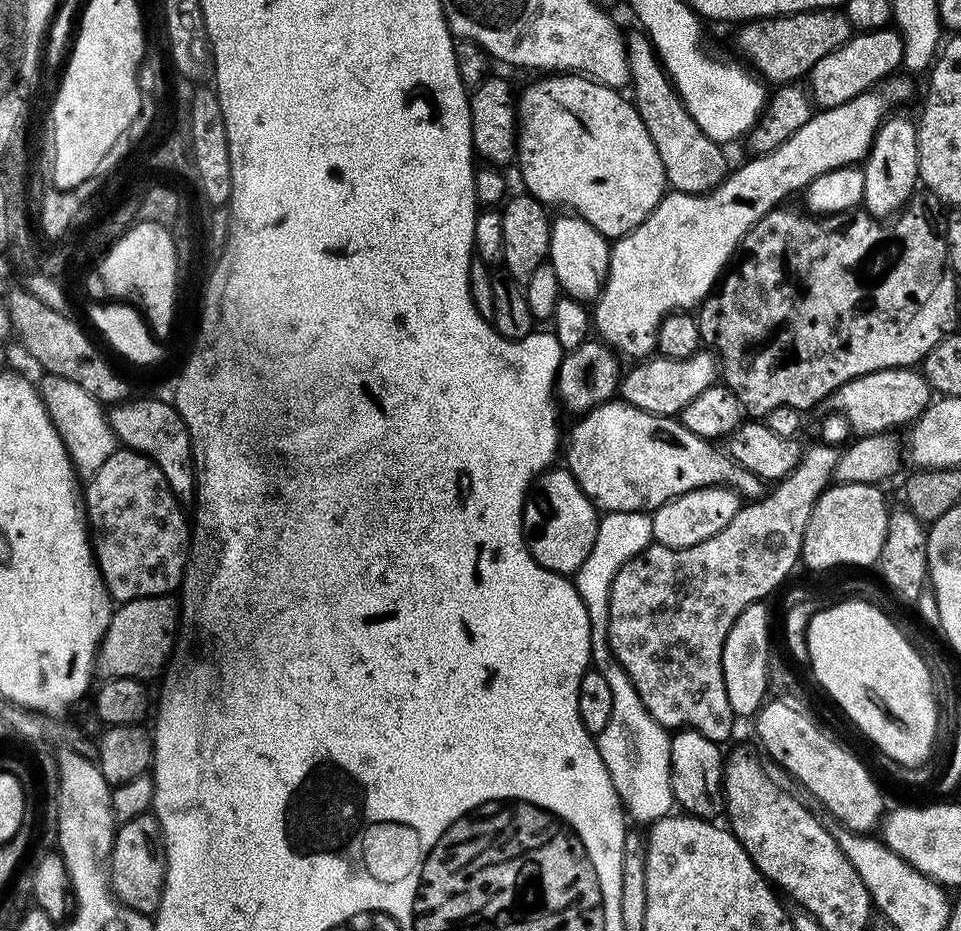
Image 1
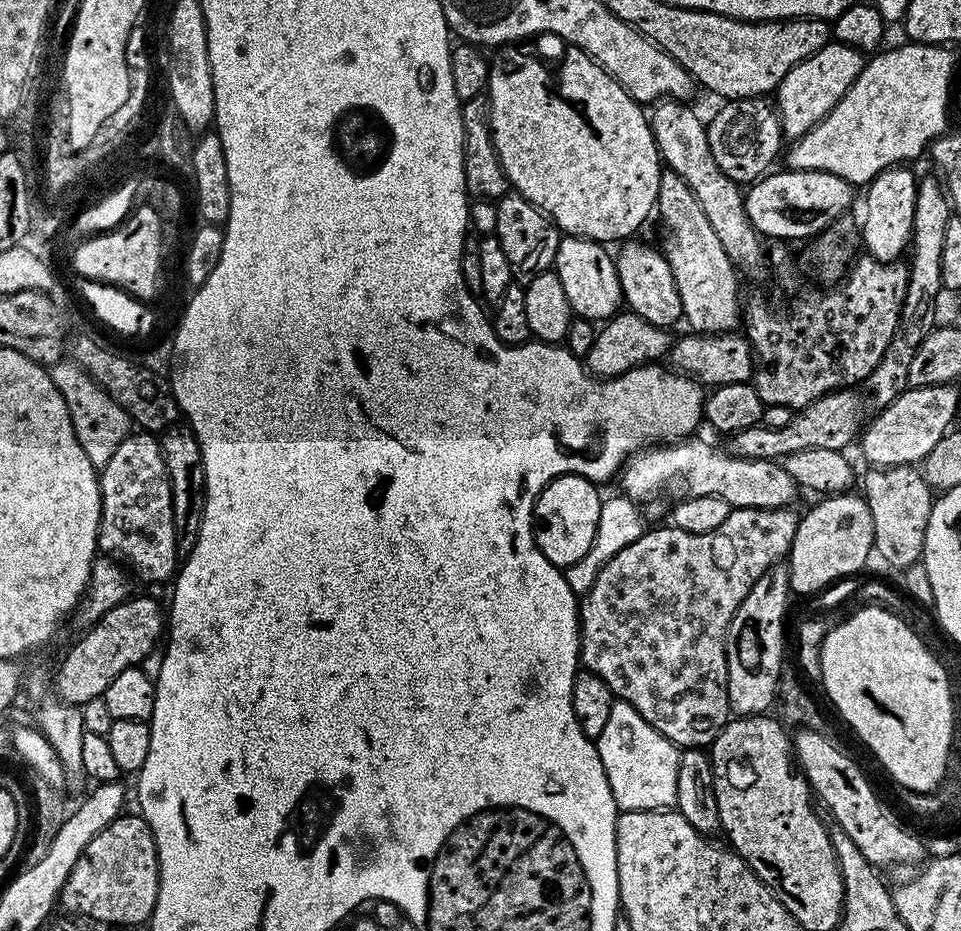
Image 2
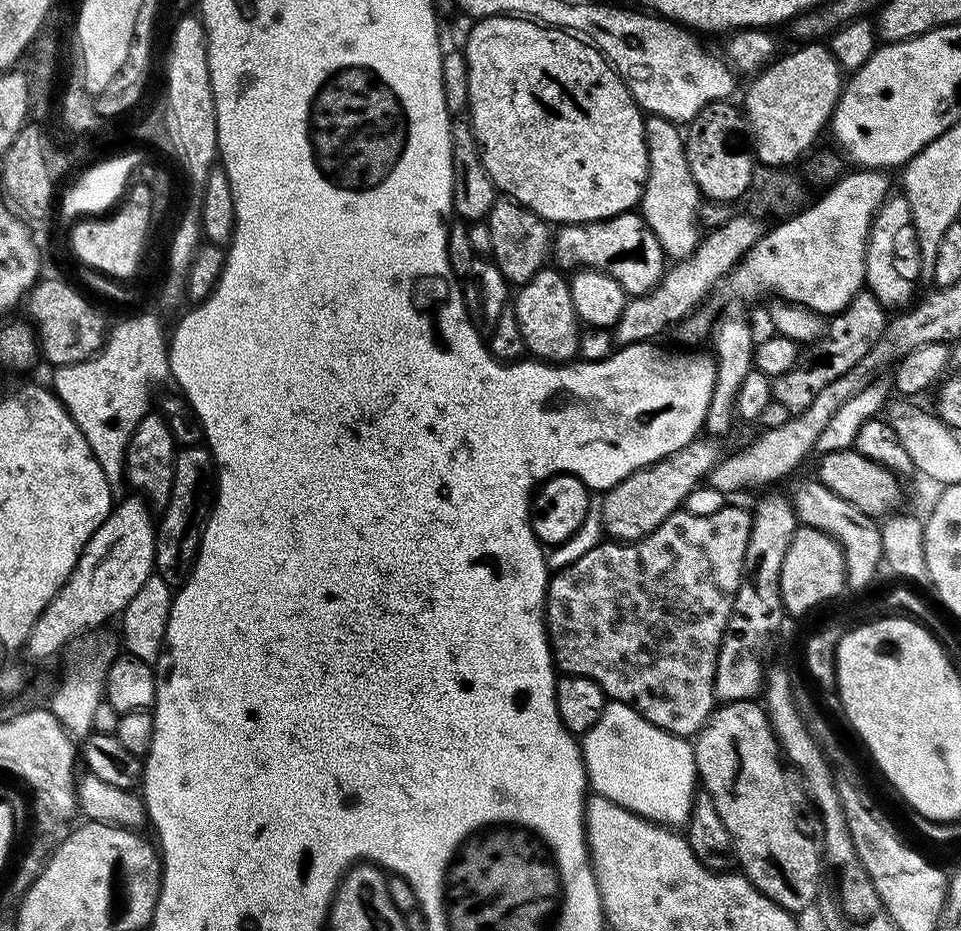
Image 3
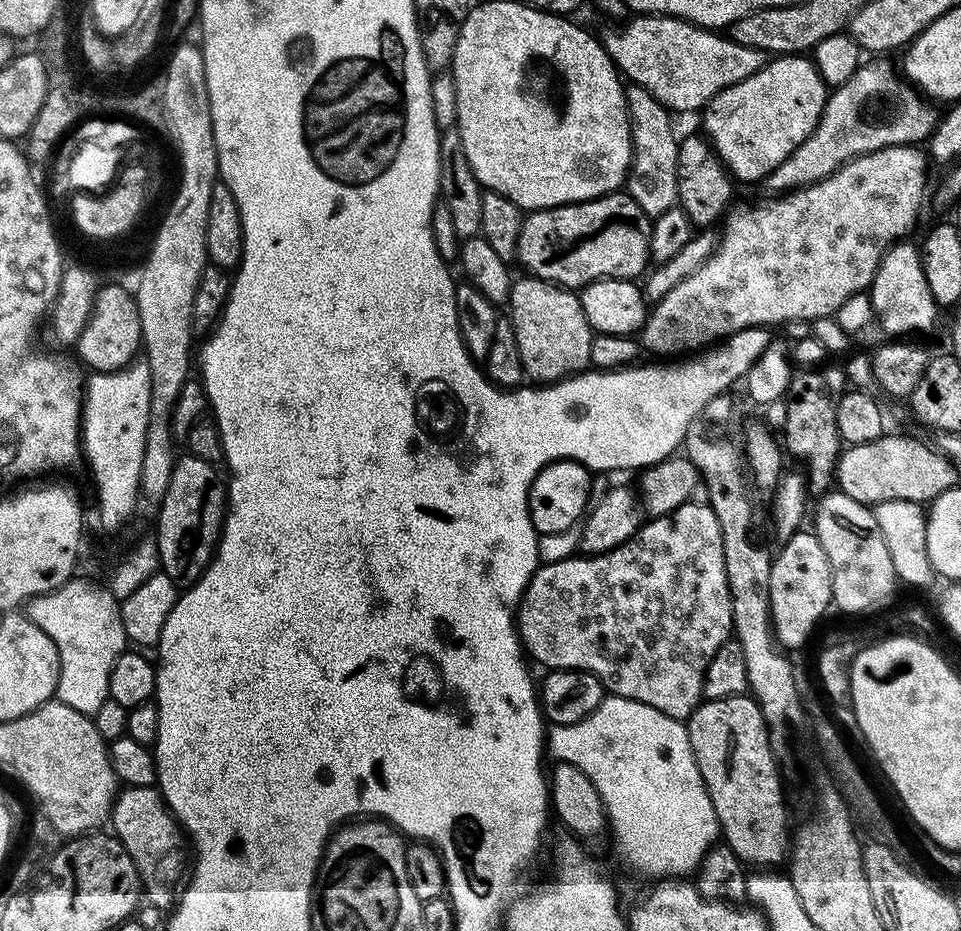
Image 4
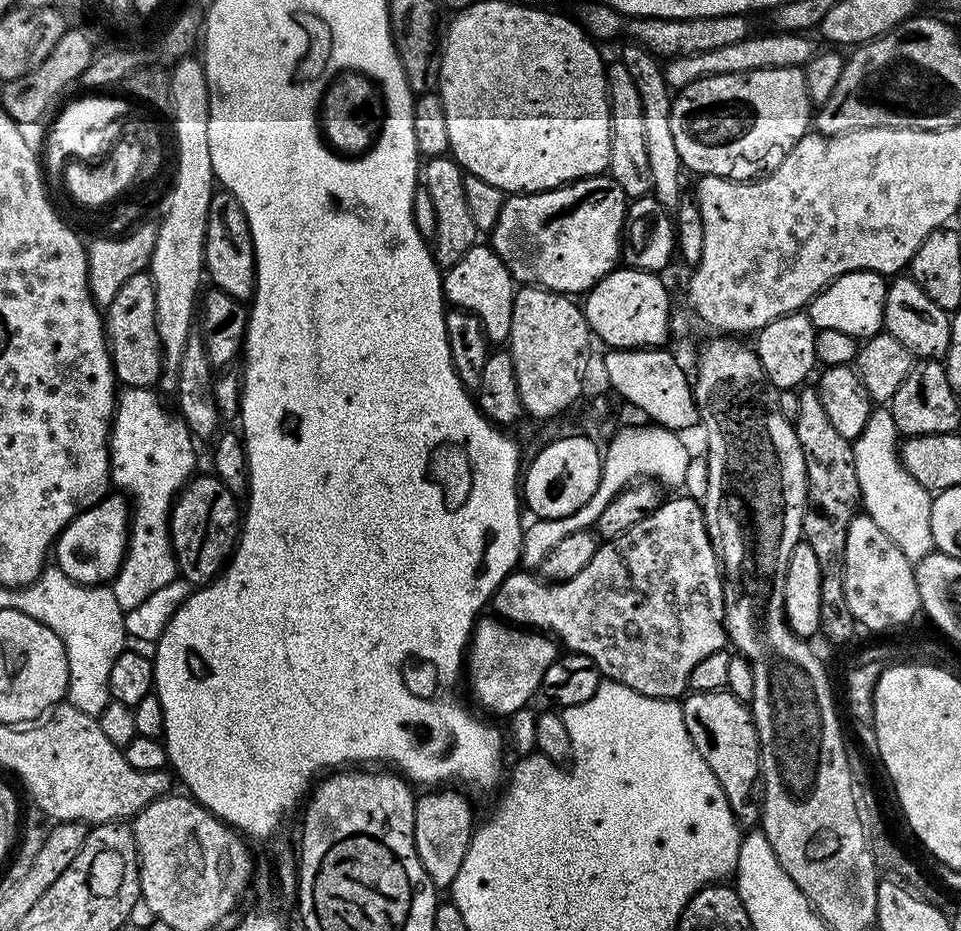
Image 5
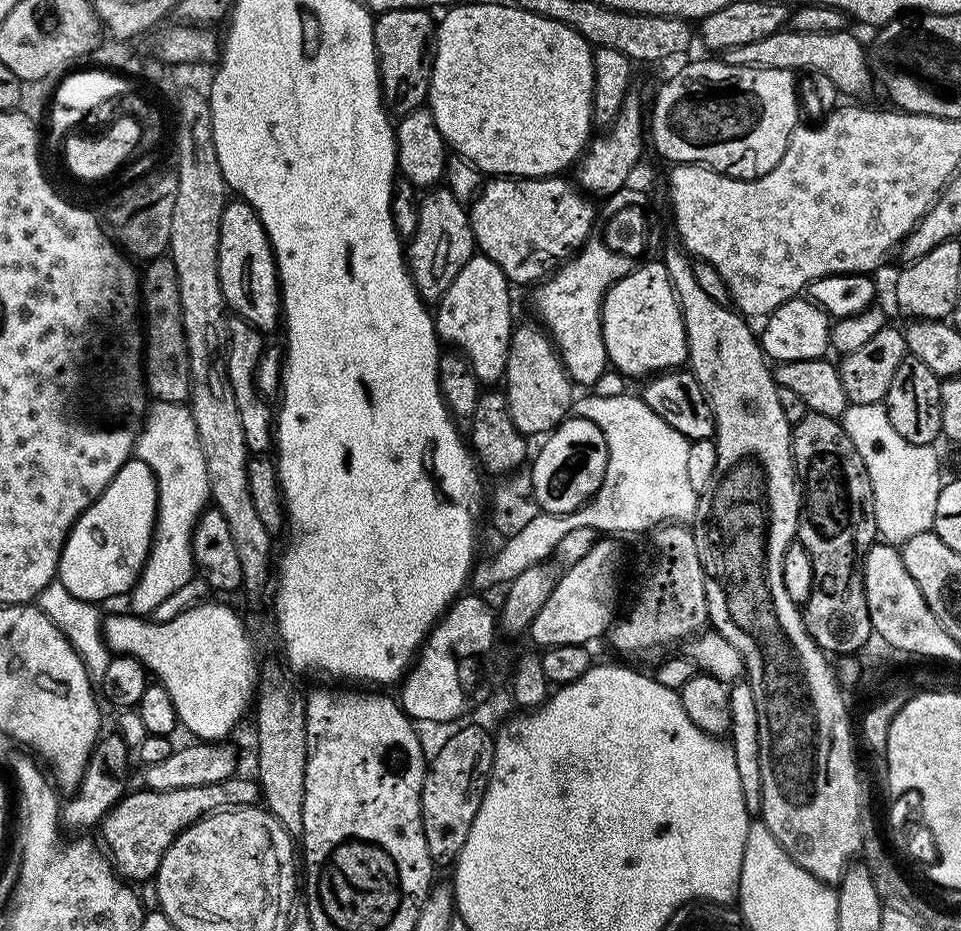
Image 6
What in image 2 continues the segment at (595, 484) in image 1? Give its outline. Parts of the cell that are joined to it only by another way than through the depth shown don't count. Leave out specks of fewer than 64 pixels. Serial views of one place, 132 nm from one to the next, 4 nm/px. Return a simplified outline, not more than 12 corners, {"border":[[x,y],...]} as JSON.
{"border":[[685,438],[624,461],[619,491],[659,484],[734,508],[787,508],[783,463]]}

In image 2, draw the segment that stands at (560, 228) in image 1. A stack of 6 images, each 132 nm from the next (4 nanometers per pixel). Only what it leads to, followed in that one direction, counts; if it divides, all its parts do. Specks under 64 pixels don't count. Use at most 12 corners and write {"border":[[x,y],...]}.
{"border":[[561,239],[554,270],[577,317],[611,320],[620,275],[603,243]]}

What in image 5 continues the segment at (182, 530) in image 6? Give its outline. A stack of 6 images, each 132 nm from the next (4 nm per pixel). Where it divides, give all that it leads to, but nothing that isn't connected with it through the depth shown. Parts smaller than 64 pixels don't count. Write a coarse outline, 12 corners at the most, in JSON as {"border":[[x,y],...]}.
{"border":[[124,388],[112,484],[130,497],[110,581],[127,614],[178,579],[168,520],[194,437],[152,388]]}

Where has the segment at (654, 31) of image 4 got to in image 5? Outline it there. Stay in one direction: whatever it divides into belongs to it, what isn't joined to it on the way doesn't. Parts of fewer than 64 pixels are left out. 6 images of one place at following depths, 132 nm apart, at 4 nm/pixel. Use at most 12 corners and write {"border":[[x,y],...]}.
{"border":[[749,35],[710,54],[677,56],[669,88],[704,76],[798,68],[814,55],[807,35]]}

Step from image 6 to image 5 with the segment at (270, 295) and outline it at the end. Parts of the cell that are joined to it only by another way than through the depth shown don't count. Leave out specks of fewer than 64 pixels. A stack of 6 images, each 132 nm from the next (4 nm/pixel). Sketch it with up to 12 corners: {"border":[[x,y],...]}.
{"border":[[213,191],[204,235],[207,279],[244,302],[256,255],[242,202]]}

